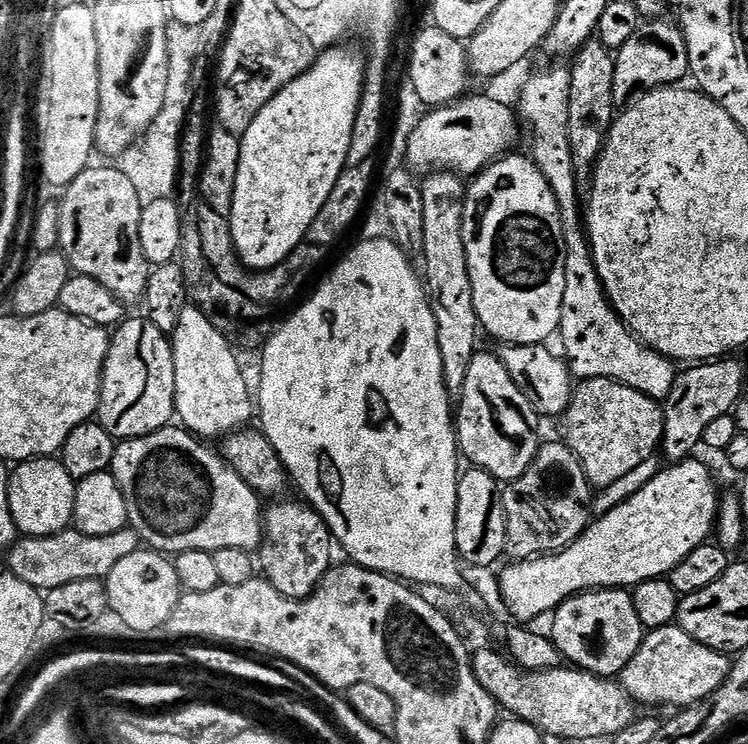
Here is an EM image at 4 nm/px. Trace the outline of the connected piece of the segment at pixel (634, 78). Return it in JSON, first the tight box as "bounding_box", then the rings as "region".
{"bounding_box":[614,18,689,106],"region":[[[664,18],[647,21],[626,45],[617,49],[614,66],[614,102],[617,106],[627,105],[645,90],[679,85],[683,81],[680,79],[689,75],[689,51],[683,29],[677,23],[666,21]]]}

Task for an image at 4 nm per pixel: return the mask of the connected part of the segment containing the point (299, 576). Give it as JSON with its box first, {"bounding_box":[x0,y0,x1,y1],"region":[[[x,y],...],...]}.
{"bounding_box":[258,499,333,600],"region":[[[277,499],[267,505],[263,513],[264,535],[260,538],[258,549],[258,568],[263,579],[291,600],[304,600],[322,582],[322,578],[333,567],[332,531],[320,517],[315,508],[307,502]]]}

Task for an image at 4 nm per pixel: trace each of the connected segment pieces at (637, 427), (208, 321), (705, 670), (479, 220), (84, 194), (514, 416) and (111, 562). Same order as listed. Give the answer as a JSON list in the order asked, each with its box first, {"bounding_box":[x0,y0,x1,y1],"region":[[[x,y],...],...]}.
[{"bounding_box":[564,378,664,490],"region":[[[594,378],[579,381],[573,389],[572,400],[564,415],[566,422],[567,446],[579,458],[589,484],[596,490],[605,489],[618,482],[625,474],[630,474],[639,463],[657,453],[663,443],[664,410],[663,405],[641,391],[634,390],[612,379]]]},{"bounding_box":[170,306,254,438],"region":[[[185,306],[178,318],[178,326],[170,334],[174,354],[174,394],[179,423],[197,438],[217,436],[223,438],[229,432],[238,432],[245,427],[248,419],[254,416],[254,397],[247,393],[245,380],[234,360],[233,345],[216,329],[217,321],[200,308]]]},{"bounding_box":[618,622,732,706],"region":[[[673,622],[665,628],[653,628],[645,635],[642,646],[634,658],[625,666],[618,677],[618,683],[626,690],[626,694],[637,705],[644,704],[680,704],[676,706],[695,706],[707,701],[726,682],[726,678],[732,669],[732,660],[725,653],[718,650],[710,650],[710,646],[702,646],[686,630],[682,630],[679,624]]]},{"bounding_box":[462,154,566,344],"region":[[[505,154],[471,177],[464,197],[462,238],[481,329],[506,344],[544,344],[560,331],[562,294],[566,294],[566,253],[554,192],[527,155]]]},{"bounding_box":[58,166,150,305],"region":[[[89,166],[74,178],[74,182],[63,189],[61,200],[58,200],[59,251],[68,259],[68,267],[73,273],[94,278],[94,282],[102,282],[110,294],[119,298],[121,304],[139,305],[146,294],[150,265],[146,254],[142,254],[142,238],[138,238],[138,222],[142,218],[142,201],[138,198],[138,190],[134,190],[134,182],[124,173],[123,167],[96,168]]]},{"bounding_box":[454,350,542,482],"region":[[[484,350],[477,351],[470,370],[466,373],[466,386],[458,393],[458,407],[454,412],[456,443],[461,457],[471,467],[488,472],[496,480],[511,482],[534,462],[542,443],[532,427],[538,421],[538,413],[532,403],[514,386],[510,370],[501,362],[499,355],[492,356]]]},{"bounding_box":[6,526,141,594],"region":[[[130,526],[118,530],[118,534],[91,536],[75,530],[65,530],[53,536],[24,536],[12,545],[7,554],[6,563],[11,572],[22,582],[34,586],[41,594],[47,594],[58,586],[67,586],[69,582],[104,580],[129,554],[141,551],[140,536]]]}]

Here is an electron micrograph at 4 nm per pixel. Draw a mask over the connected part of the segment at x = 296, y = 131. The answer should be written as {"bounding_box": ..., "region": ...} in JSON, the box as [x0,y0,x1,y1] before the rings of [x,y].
{"bounding_box":[230,46,366,272],"region":[[[348,46],[323,49],[310,70],[292,81],[278,93],[250,122],[250,130],[240,139],[240,161],[233,186],[233,208],[230,215],[236,253],[245,268],[266,272],[278,266],[305,243],[311,223],[318,218],[335,183],[348,167],[350,138],[354,134],[354,118],[364,93],[366,60]]]}

